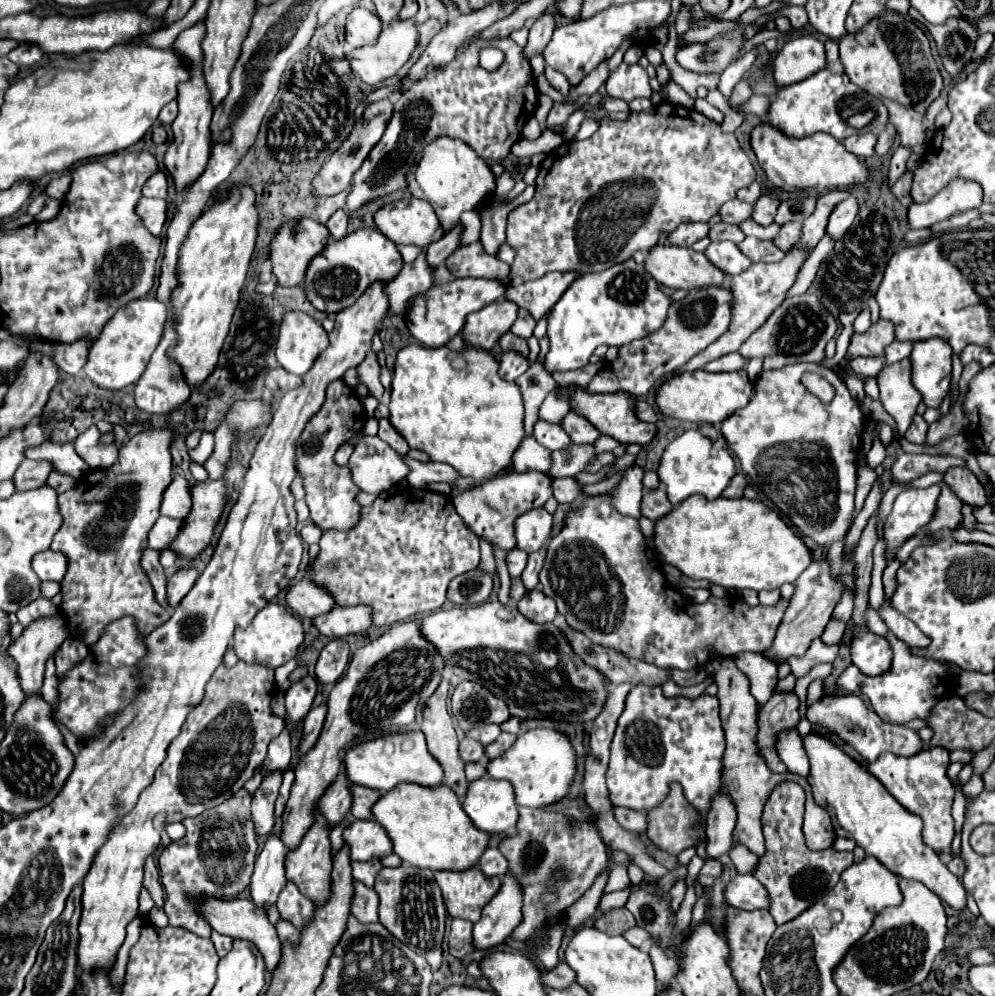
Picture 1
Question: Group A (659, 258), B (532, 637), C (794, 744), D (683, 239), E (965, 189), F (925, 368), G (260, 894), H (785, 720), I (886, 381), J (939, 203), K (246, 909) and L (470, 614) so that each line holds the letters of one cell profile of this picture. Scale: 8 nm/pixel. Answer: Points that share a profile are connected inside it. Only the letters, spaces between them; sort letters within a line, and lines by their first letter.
A
B L
C
D
E J
F
G
H
I
K

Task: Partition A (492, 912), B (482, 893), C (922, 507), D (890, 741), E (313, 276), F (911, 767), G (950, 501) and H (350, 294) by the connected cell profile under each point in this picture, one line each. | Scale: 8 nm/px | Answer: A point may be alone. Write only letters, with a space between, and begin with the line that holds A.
A
B
C
D
E H
F
G

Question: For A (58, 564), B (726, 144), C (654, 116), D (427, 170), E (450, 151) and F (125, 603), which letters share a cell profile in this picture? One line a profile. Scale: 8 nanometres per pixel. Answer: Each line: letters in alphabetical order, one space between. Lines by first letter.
A
B C
D E
F

